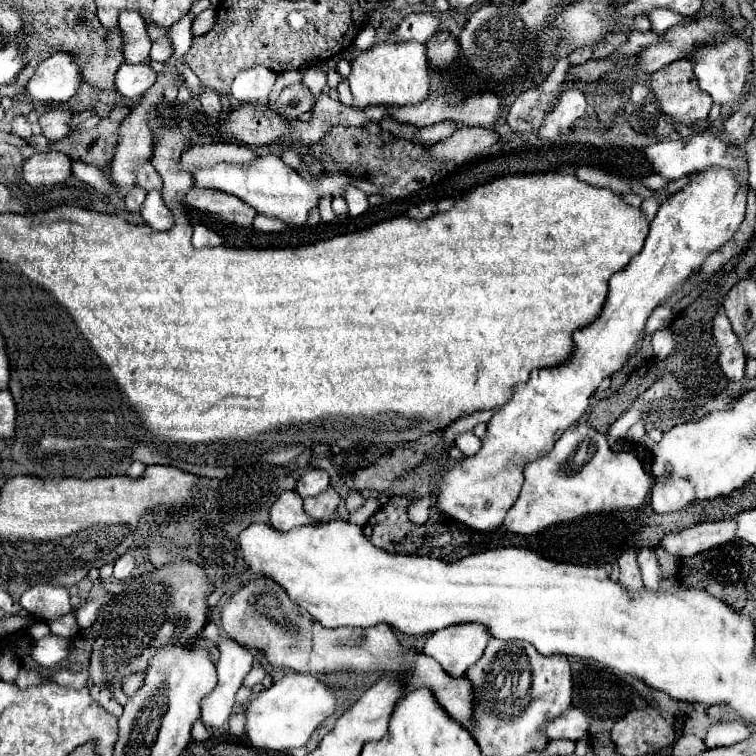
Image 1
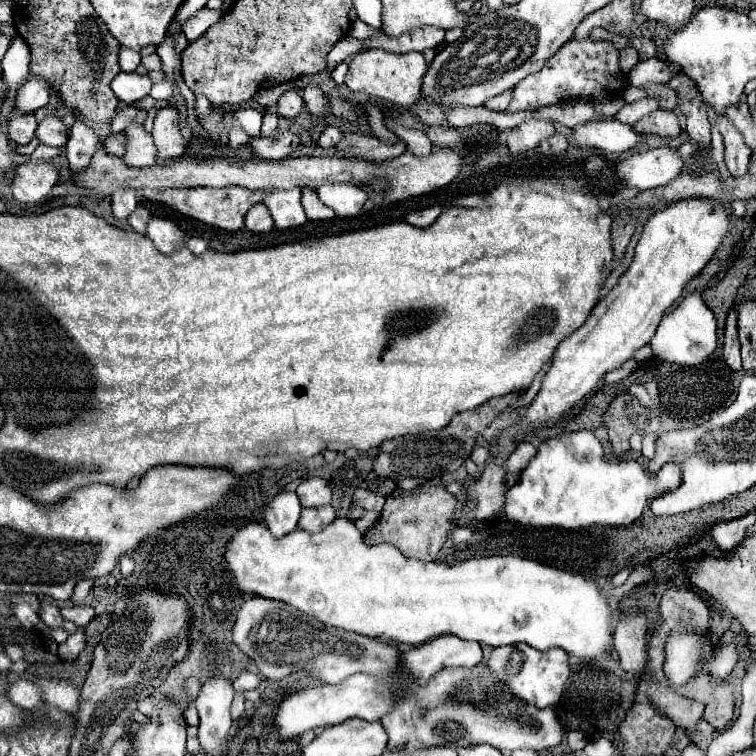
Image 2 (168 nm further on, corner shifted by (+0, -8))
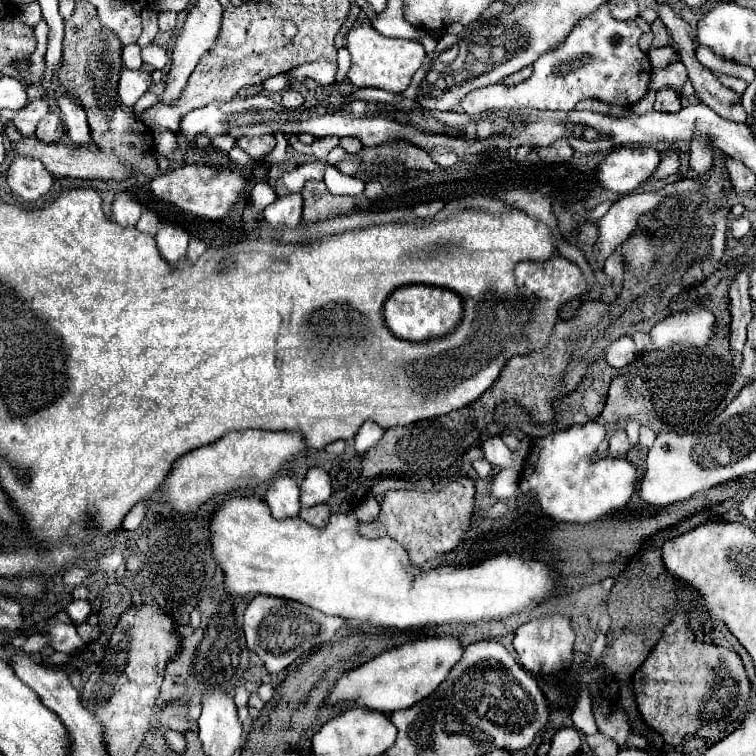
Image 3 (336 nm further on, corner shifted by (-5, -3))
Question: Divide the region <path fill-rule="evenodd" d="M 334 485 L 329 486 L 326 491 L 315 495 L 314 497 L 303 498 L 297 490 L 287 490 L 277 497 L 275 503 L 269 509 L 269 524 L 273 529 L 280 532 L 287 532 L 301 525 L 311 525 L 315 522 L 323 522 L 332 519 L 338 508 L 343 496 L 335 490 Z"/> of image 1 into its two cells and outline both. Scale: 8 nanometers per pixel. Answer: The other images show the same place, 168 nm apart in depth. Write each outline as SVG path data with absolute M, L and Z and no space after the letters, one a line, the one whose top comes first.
M331 485L320 495L303 498L303 510L311 519L315 519L315 522L323 522L335 516L343 498L335 489L334 485Z
M296 489L282 492L270 506L269 524L277 531L287 532L312 523L315 523L315 519L311 519L303 510L303 497Z

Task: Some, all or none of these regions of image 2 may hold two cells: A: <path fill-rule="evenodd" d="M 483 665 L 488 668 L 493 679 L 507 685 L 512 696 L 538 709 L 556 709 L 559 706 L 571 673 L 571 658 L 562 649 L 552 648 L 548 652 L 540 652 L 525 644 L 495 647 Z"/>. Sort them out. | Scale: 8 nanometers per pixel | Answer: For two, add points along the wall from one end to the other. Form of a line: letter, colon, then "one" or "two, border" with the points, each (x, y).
A: one

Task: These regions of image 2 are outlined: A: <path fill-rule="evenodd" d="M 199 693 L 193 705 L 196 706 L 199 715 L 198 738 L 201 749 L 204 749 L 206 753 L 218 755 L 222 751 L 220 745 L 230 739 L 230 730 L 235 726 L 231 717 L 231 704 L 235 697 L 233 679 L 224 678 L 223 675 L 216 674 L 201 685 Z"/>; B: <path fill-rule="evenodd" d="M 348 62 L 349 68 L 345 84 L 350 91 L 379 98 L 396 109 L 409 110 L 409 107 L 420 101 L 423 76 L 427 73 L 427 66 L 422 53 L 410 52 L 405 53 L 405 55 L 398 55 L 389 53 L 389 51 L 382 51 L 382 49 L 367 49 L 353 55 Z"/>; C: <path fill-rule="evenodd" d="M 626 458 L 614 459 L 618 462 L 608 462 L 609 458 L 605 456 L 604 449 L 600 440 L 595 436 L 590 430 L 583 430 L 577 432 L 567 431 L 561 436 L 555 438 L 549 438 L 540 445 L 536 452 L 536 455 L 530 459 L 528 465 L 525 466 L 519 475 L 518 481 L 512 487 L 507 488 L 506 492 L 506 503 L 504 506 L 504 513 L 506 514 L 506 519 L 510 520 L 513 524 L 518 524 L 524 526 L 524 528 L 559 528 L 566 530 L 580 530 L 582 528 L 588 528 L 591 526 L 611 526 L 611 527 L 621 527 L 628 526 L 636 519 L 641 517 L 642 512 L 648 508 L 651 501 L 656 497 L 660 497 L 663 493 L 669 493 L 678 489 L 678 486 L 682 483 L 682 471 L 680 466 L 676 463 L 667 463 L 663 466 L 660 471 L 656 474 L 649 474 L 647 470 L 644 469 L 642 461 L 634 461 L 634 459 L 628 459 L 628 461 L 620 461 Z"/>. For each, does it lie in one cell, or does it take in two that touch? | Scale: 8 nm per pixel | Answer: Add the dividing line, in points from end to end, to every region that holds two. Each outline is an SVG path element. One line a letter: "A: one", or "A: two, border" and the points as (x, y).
A: one
B: one
C: one

